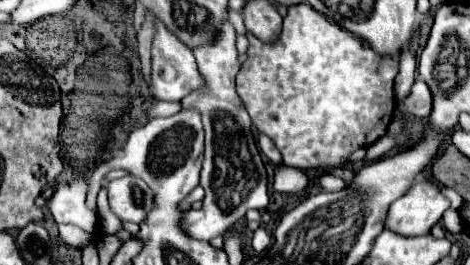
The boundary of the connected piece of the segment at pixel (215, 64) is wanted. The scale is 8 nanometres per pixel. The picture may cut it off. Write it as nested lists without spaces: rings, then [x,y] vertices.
[[[224,21],[218,39],[212,45],[194,49],[194,57],[198,59],[198,69],[208,85],[184,97],[182,107],[196,107],[202,113],[202,123],[206,129],[206,159],[200,185],[204,189],[212,189],[212,193],[208,191],[200,211],[190,211],[184,215],[182,229],[194,239],[210,241],[212,237],[224,235],[226,229],[232,229],[248,209],[264,209],[268,205],[268,175],[254,143],[252,121],[236,93],[236,73],[242,65],[236,51],[236,31],[230,21]]]

